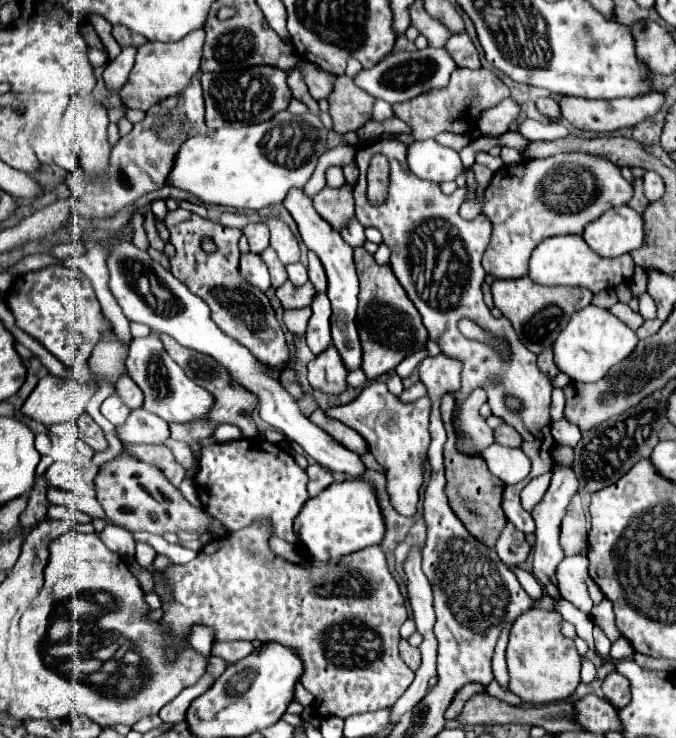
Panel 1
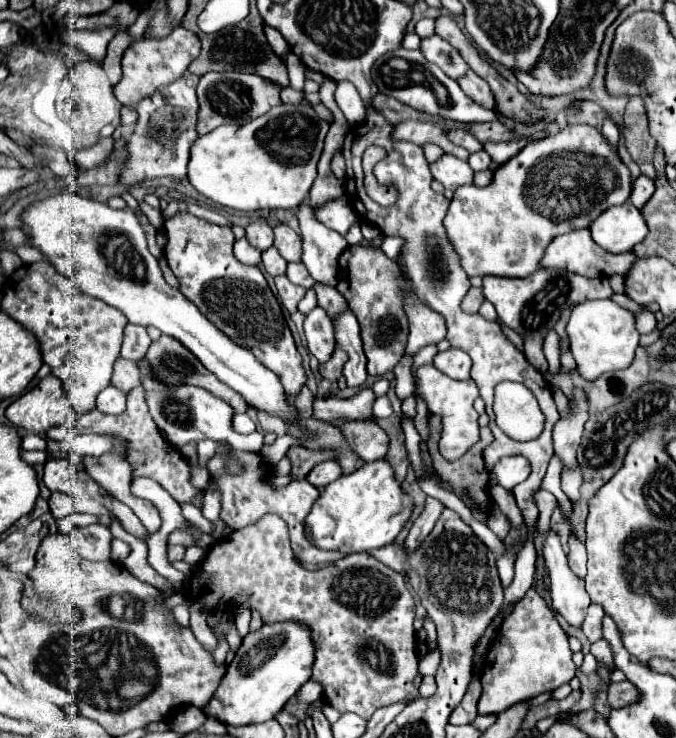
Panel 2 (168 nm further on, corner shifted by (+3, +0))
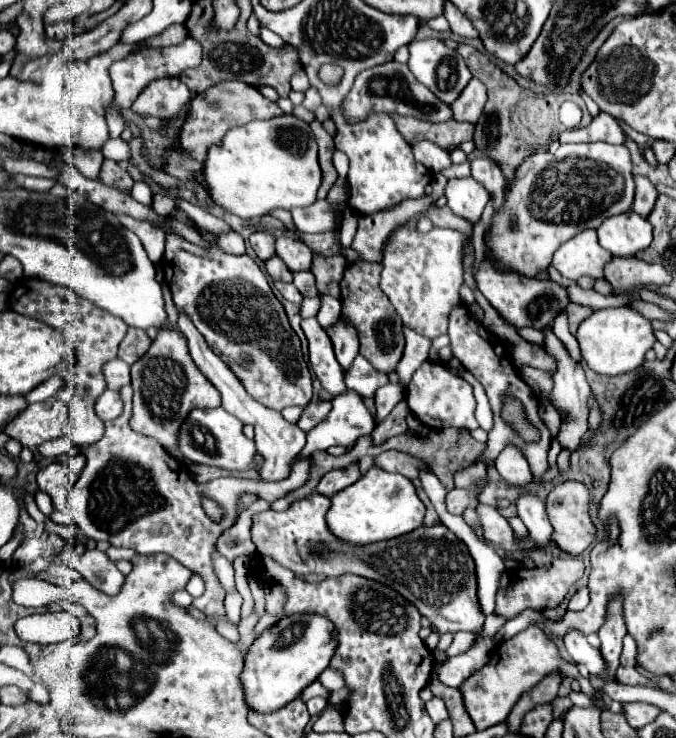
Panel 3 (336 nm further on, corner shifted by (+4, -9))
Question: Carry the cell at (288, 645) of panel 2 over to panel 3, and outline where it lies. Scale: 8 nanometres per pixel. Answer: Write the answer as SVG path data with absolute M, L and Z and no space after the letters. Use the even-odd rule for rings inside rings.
M289 615L265 629L245 655L241 681L247 705L255 711L269 713L293 701L329 665L333 647L337 647L337 627L321 615Z

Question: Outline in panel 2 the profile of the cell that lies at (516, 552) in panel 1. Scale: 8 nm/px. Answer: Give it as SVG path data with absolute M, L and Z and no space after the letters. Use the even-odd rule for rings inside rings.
M496 484L496 486L490 488L490 496L492 496L492 502L498 506L498 510L502 510L502 514L508 518L508 522L510 522L510 526L514 530L524 524L522 516L518 514L520 510L518 510L518 506L514 502L514 494L512 492L508 492L508 490L504 490L502 486Z

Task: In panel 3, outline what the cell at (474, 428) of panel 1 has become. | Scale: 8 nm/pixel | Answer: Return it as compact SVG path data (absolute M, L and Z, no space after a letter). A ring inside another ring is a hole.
M425 361L415 373L409 383L407 391L407 403L413 415L419 417L419 421L431 429L443 429L443 427L457 427L457 429L477 429L479 423L475 419L475 397L473 387L455 375L445 363L441 361Z

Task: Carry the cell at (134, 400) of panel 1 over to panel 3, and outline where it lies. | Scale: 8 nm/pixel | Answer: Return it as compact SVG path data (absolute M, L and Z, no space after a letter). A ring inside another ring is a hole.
M111 359L103 365L103 375L105 375L105 383L109 389L119 391L123 385L131 383L129 377L129 365L121 363L121 359Z

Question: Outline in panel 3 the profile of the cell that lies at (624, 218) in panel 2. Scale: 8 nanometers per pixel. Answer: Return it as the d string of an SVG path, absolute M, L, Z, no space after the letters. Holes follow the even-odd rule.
M635 211L613 215L597 229L601 247L615 257L631 257L635 255L631 251L643 251L651 243L651 233L651 223Z

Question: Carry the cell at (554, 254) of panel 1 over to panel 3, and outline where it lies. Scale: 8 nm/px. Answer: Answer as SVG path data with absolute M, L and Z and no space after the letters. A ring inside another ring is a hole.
M593 229L577 233L573 239L563 243L555 255L551 265L567 279L577 281L581 275L591 275L595 279L603 277L603 265L611 259L609 251L605 251Z

